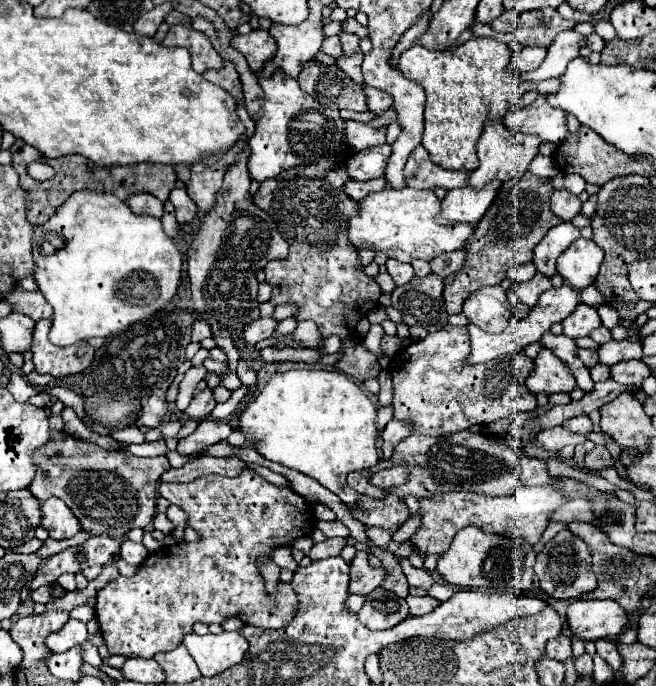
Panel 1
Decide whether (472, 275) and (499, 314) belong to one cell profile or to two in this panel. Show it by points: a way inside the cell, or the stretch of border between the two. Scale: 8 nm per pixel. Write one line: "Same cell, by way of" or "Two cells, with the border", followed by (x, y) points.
Two cells, with the border (462, 313), (465, 300), (473, 292), (485, 286), (500, 284)

